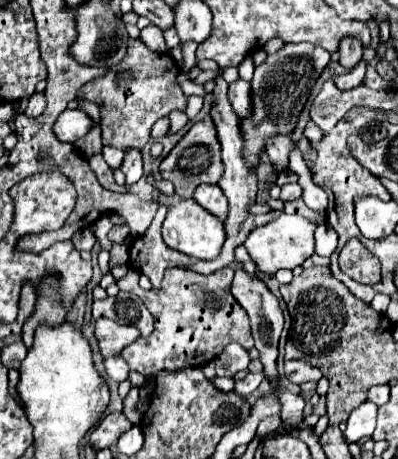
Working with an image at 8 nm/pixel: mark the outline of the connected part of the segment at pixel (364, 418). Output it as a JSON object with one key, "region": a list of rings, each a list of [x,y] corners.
{"region":[[[371,401],[361,403],[347,419],[347,429],[343,433],[347,443],[359,441],[361,437],[371,437],[375,431],[375,421],[377,421],[377,405]]]}

